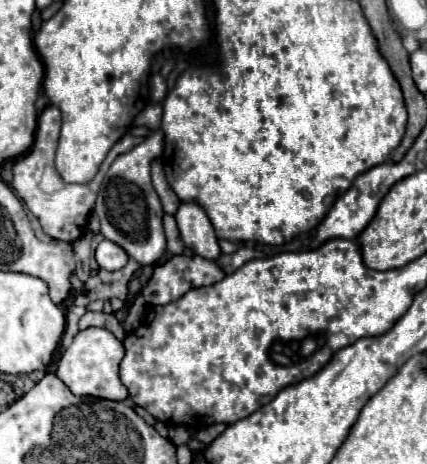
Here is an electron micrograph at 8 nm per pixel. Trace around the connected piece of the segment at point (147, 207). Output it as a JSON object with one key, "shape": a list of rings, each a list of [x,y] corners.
{"shape":[[[153,131],[141,144],[133,146],[129,152],[119,154],[109,172],[103,178],[95,212],[101,220],[101,234],[119,244],[129,258],[141,266],[155,264],[165,252],[165,232],[163,232],[163,208],[157,192],[151,186],[151,160],[157,158],[163,150],[163,132]]]}

